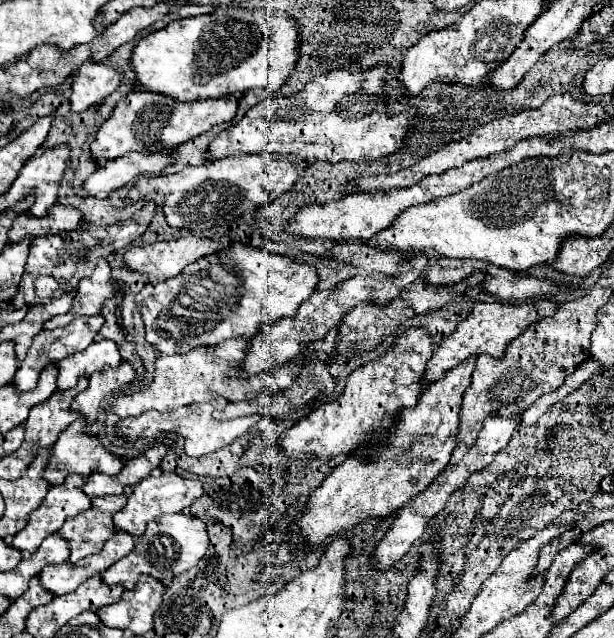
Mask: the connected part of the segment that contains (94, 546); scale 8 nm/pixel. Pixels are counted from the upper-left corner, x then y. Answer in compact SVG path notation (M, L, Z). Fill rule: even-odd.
M127 486L121 496L97 498L93 500L93 506L89 510L65 520L59 534L69 540L71 546L69 562L75 564L81 558L89 554L97 554L103 548L103 542L115 530L113 516L127 504L129 496L131 496L131 488Z

